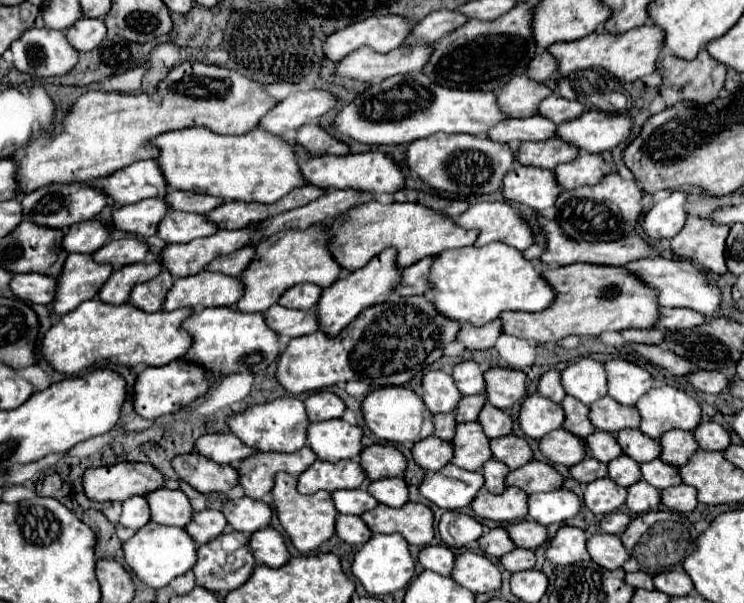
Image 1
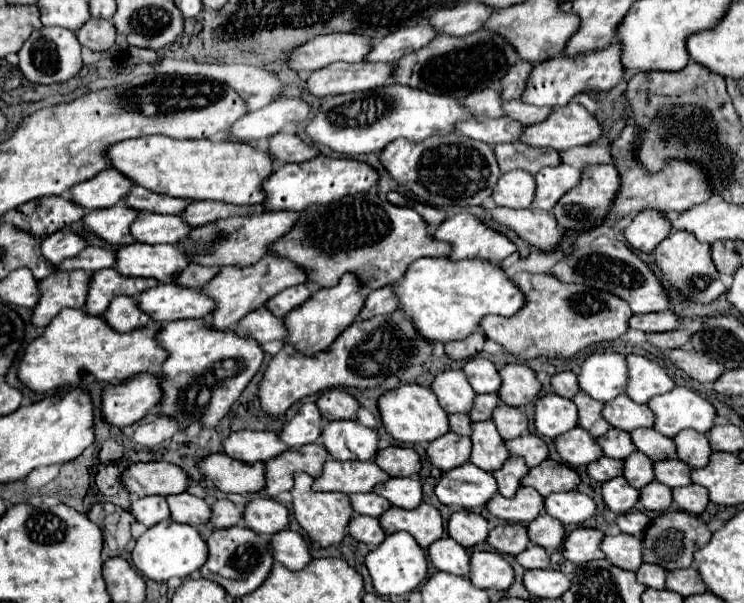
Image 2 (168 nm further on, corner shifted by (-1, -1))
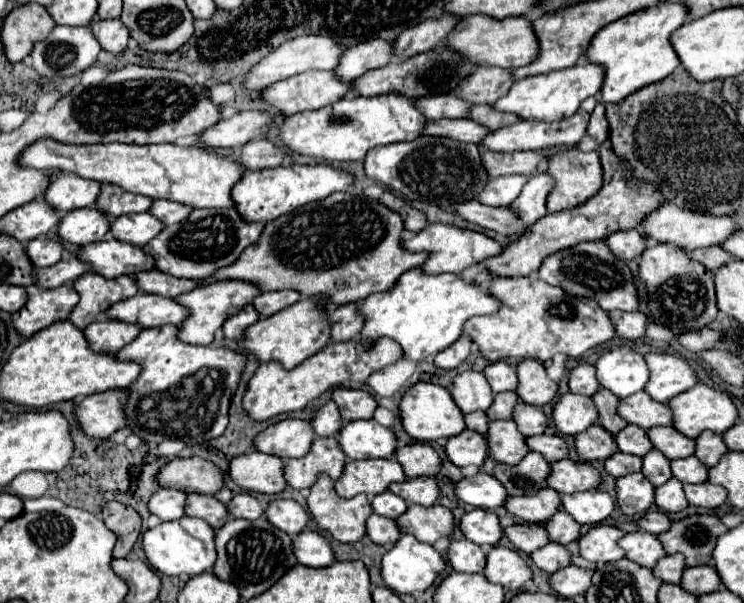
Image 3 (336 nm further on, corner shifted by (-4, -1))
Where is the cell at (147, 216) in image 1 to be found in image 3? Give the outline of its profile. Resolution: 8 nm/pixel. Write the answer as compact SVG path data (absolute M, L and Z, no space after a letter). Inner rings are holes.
M78 208L64 216L64 222L58 226L58 236L66 242L84 246L104 240L110 226L112 220L98 208Z

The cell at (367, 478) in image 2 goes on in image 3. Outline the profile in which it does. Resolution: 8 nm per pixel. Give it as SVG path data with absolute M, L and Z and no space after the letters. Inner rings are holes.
M348 460L342 476L334 482L334 490L340 498L352 498L356 494L376 496L382 494L388 484L406 480L402 466L390 460Z

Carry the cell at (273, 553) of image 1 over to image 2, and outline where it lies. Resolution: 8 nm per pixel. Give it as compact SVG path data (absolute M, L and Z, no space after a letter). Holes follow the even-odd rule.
M293 530L275 534L271 538L271 550L275 550L275 560L289 570L303 570L313 560L305 538Z

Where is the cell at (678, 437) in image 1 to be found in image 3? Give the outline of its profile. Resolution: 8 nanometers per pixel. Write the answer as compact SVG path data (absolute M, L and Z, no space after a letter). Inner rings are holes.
M708 430L702 432L700 436L696 436L694 442L696 442L694 456L696 456L700 462L704 462L708 468L716 466L718 460L720 460L720 456L728 452L726 444L722 442L722 436L718 436L718 434L714 434L714 432L708 432Z

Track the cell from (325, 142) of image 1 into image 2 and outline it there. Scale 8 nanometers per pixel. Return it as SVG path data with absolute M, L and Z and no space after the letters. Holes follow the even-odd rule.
M279 132L269 138L267 152L273 156L275 162L285 164L285 162L307 162L315 158L319 152L307 144L303 144L295 134L285 134Z

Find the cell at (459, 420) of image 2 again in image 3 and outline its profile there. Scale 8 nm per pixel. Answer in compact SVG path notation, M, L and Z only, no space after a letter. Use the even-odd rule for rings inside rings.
M470 412L470 414L464 416L464 420L466 420L466 428L470 428L470 430L474 430L478 434L486 434L488 418L486 418L484 412Z

